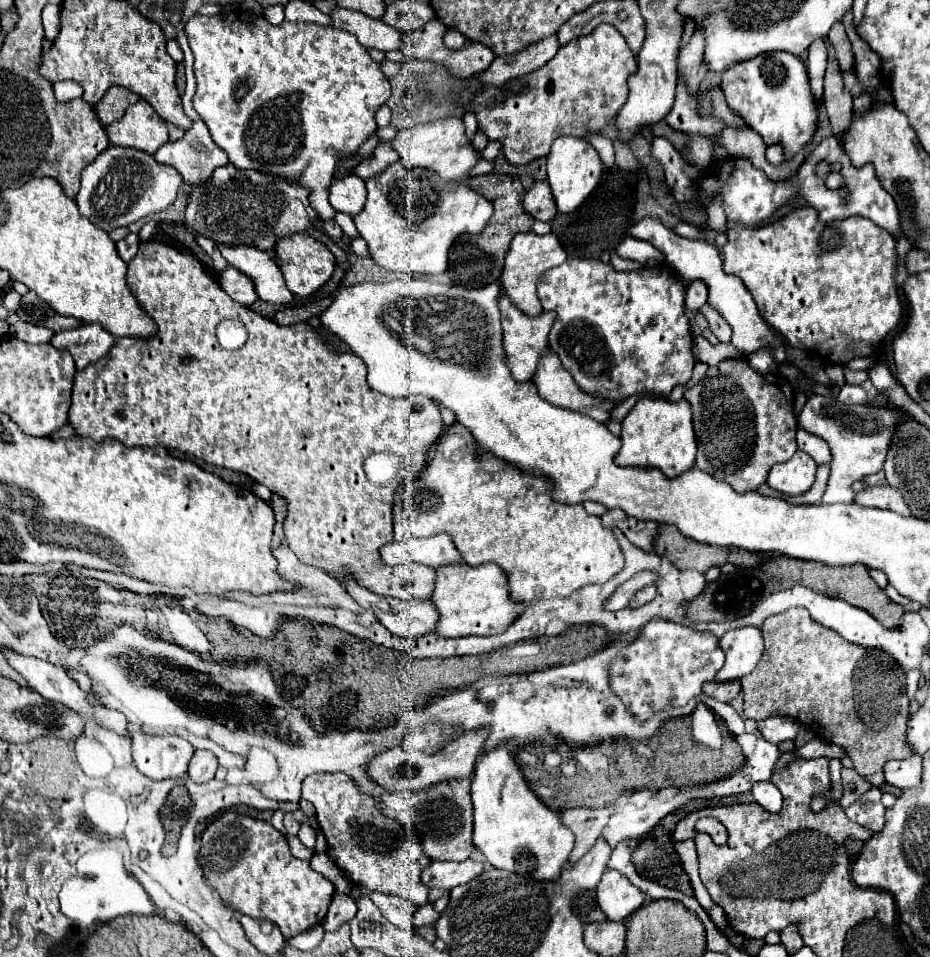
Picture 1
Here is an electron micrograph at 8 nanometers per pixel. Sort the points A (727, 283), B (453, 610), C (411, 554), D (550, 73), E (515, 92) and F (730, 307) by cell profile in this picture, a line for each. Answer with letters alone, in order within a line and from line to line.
A F
B
C
D E

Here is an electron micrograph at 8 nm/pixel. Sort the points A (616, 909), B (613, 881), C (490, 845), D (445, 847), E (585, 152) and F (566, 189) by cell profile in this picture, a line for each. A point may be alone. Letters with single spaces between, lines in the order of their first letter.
A B
C
D
E F

